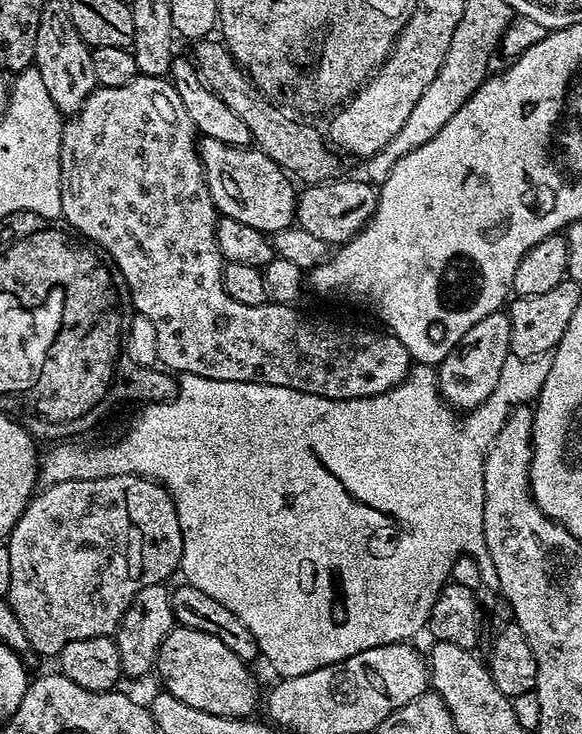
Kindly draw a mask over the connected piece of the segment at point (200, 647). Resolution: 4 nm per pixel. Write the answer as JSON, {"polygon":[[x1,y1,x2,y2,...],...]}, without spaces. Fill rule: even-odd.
{"polygon":[[177,626,172,633,162,642,160,653,156,659,155,671,160,672,160,680,166,691,174,698,186,702,186,706,194,706,203,712,209,712,215,716,230,716,233,718,248,718,253,715,256,708,256,684,248,673,249,665,226,642,218,642,210,634,202,634,202,630,194,630]]}

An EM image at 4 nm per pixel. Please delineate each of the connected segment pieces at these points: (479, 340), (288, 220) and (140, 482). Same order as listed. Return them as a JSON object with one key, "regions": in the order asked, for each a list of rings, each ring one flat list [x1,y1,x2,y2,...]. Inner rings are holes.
{"regions":[[[507,311,486,314,482,322,474,322,456,349,438,365,438,391,453,409,477,408,494,390,498,378,502,378,502,366,506,366,512,350,510,342,510,318]],[[209,136,199,141,198,147,210,198,220,216,229,216,234,218,234,222,254,226,254,230,265,234,293,227,296,220,297,185,290,179,289,173,279,168,265,152,248,146,235,148]],[[103,476,100,480,61,480,57,479,48,489,37,491,24,505,24,512,12,527,6,546,10,550,10,590,7,594,8,607,18,618,24,631,24,639,36,652,44,656,55,657,67,644,82,638,112,636,120,627,120,620,128,609,128,604,146,586,164,584,167,576,179,569,182,558,182,530,176,513,176,503,163,484,149,480,147,476]]]}

